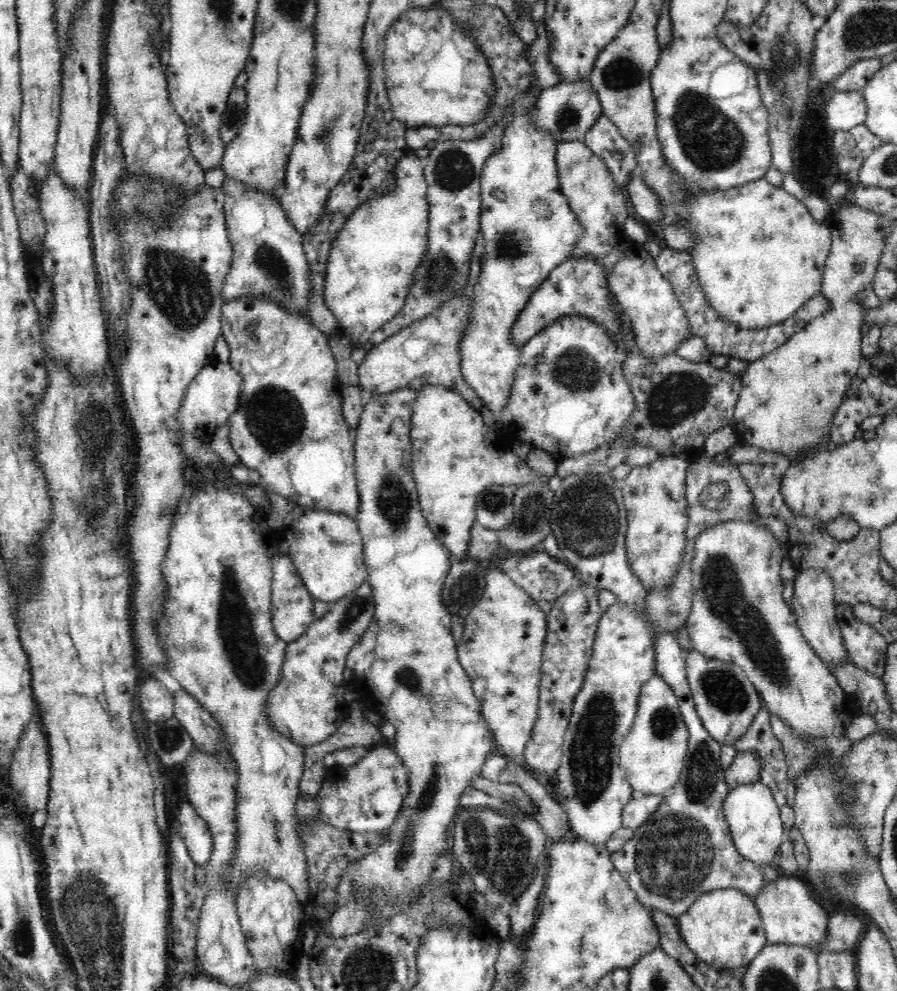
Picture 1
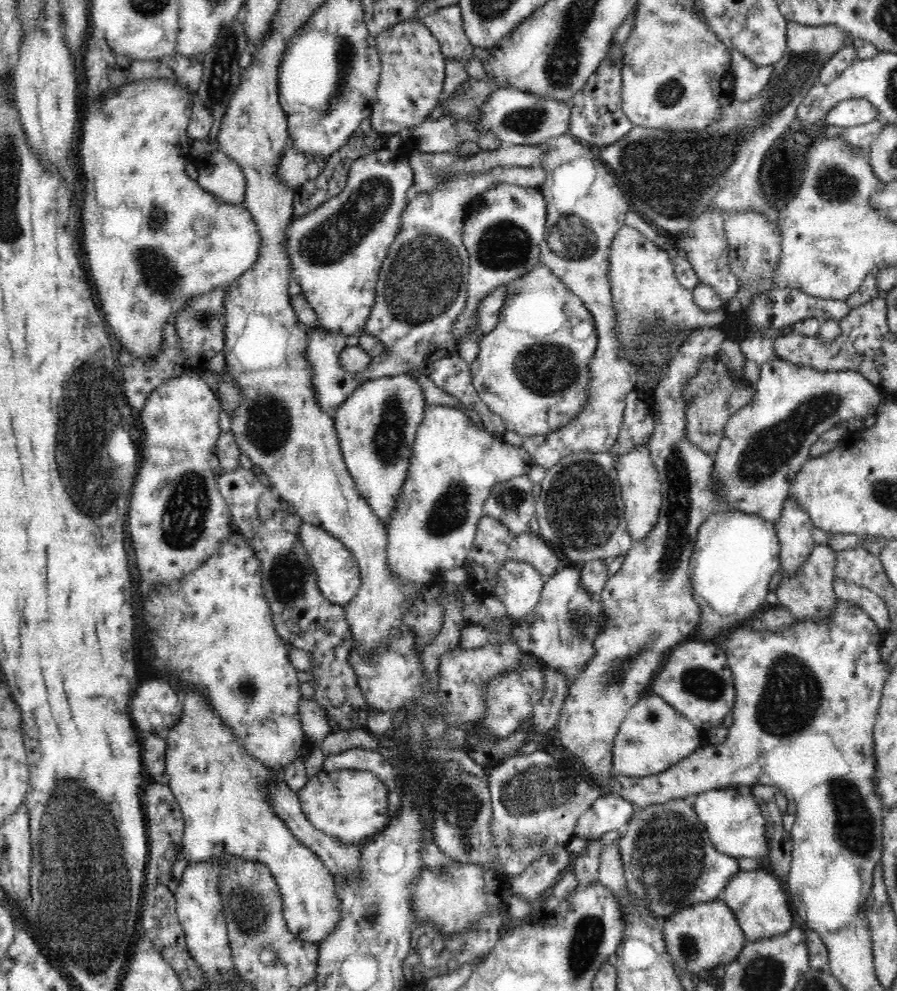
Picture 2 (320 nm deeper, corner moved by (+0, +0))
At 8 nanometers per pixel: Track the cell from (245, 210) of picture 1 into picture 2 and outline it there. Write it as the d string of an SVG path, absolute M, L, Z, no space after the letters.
M220 149L210 151L203 160L195 160L198 184L222 201L244 205L246 177L242 167Z

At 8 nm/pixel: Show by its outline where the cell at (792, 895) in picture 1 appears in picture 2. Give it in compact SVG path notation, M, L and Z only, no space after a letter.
M764 866L750 871L740 869L728 879L720 897L734 912L747 940L756 941L782 935L793 926L796 915L789 903L786 887Z

